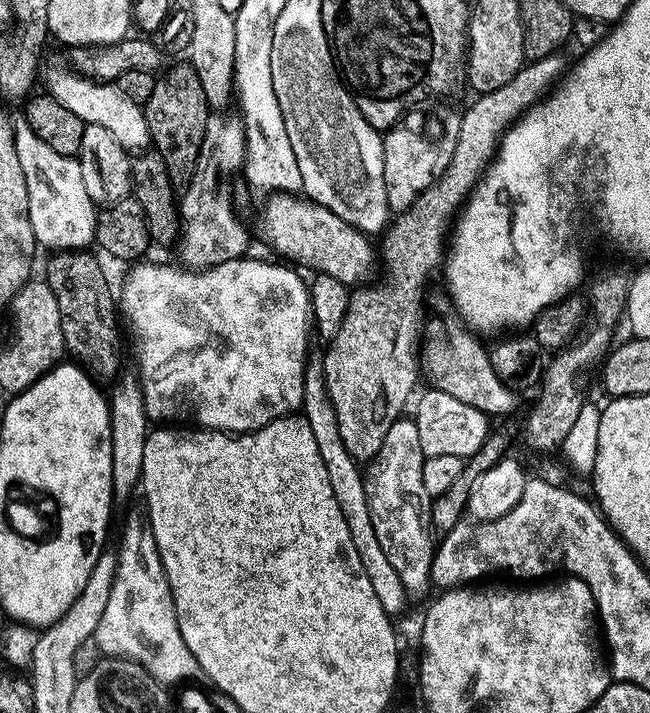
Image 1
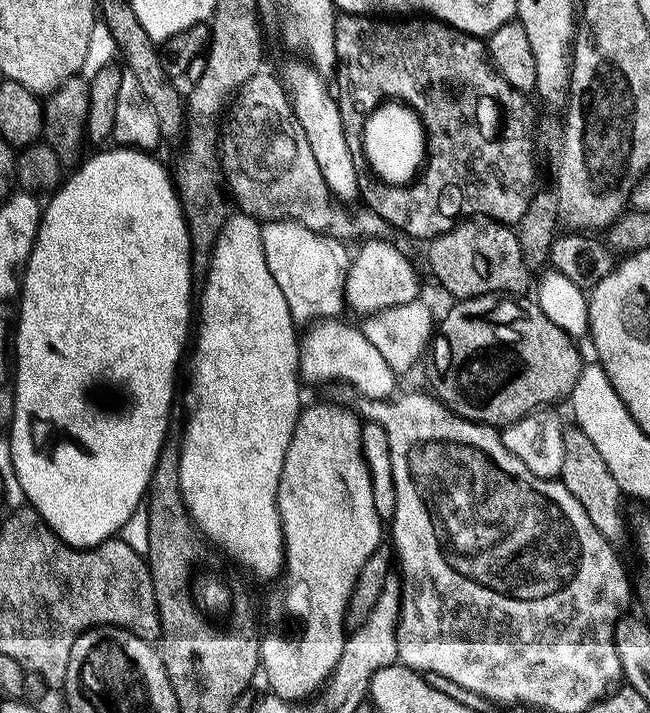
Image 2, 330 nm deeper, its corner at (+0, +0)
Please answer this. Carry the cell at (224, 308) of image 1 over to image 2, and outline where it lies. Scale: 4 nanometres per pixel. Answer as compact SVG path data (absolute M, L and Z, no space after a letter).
M324 318L313 323L308 333L303 333L300 346L300 375L305 381L312 384L332 384L337 380L340 384L349 384L358 395L364 396L365 401L383 400L391 401L397 395L396 382L398 375L386 364L381 354L378 354L377 347L369 342L359 327L347 328L336 318Z

